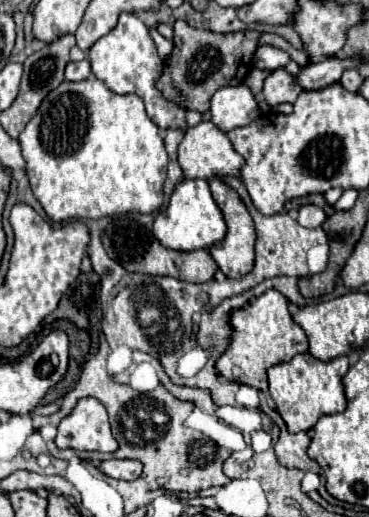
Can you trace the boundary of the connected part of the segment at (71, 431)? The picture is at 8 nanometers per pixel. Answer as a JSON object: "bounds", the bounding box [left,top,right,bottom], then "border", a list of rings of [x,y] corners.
{"bounds":[56,398,118,452],"border":[[[80,398],[74,410],[62,418],[56,434],[58,448],[114,452],[118,442],[110,432],[106,406],[96,398]]]}

